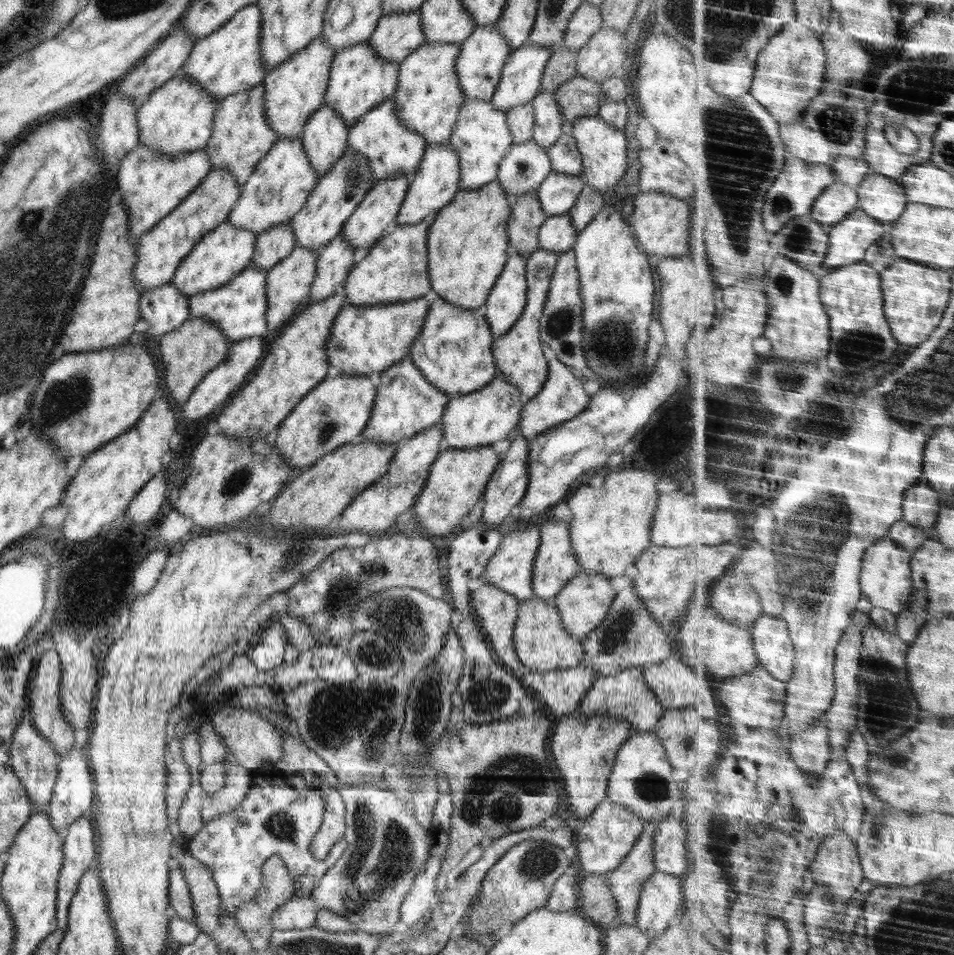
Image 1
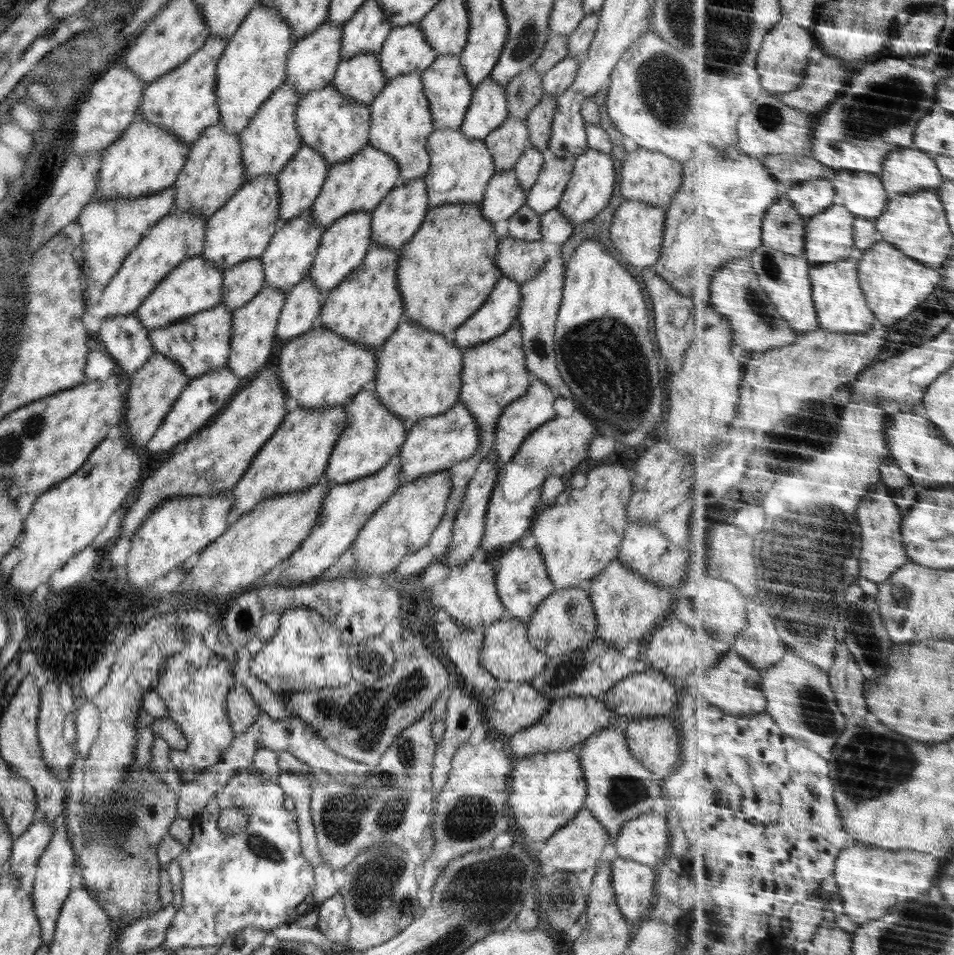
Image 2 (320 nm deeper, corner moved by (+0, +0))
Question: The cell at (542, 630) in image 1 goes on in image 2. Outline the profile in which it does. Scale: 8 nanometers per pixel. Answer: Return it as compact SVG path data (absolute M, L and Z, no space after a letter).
M506 616L504 621L496 621L484 629L484 646L482 646L481 665L486 671L502 683L527 683L534 676L544 672L544 667L551 659L532 647L528 639L528 626L518 619Z

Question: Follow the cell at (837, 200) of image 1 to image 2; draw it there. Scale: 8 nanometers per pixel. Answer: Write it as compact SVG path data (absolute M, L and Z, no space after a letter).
M812 179L792 186L786 196L802 216L813 217L836 205L838 190L832 179Z

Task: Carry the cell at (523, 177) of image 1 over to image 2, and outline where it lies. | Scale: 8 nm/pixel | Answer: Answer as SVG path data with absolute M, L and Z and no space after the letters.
M513 168L494 174L487 184L481 201L483 217L495 227L499 239L509 236L506 222L526 206L527 194L520 186Z

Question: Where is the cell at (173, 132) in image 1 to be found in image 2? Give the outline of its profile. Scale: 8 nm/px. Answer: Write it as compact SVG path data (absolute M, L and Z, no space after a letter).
M138 117L116 143L110 143L103 151L98 186L93 198L138 198L172 187L184 168L188 151L190 147L176 139L176 134L172 135Z

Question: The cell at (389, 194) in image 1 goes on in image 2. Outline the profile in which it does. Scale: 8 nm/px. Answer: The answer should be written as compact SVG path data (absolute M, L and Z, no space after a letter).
M352 212L336 219L321 234L314 264L309 274L313 283L325 295L344 281L354 270L360 267L371 242L371 212Z

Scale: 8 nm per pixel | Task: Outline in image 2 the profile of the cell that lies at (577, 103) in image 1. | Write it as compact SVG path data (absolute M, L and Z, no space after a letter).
M544 94L541 101L530 109L525 118L530 133L530 145L538 148L538 151L547 153L548 142L552 134L552 117L557 105L556 96Z

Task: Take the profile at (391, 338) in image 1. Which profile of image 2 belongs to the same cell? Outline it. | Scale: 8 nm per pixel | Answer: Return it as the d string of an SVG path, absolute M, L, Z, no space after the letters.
M316 325L284 343L273 365L278 367L277 376L291 404L314 410L343 406L349 396L371 386L377 371L377 354L375 348L364 348Z

